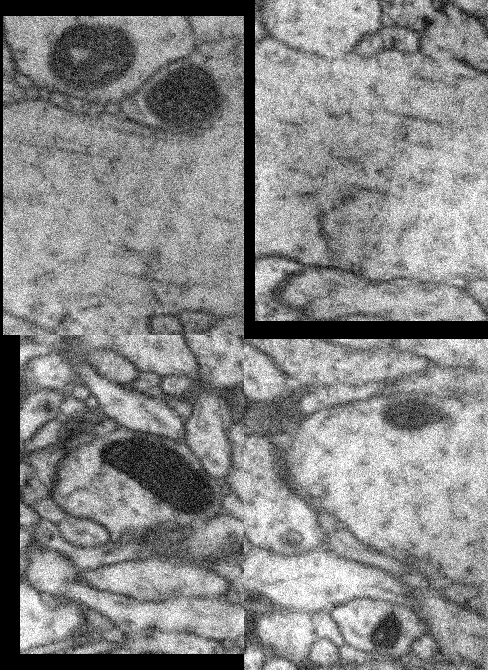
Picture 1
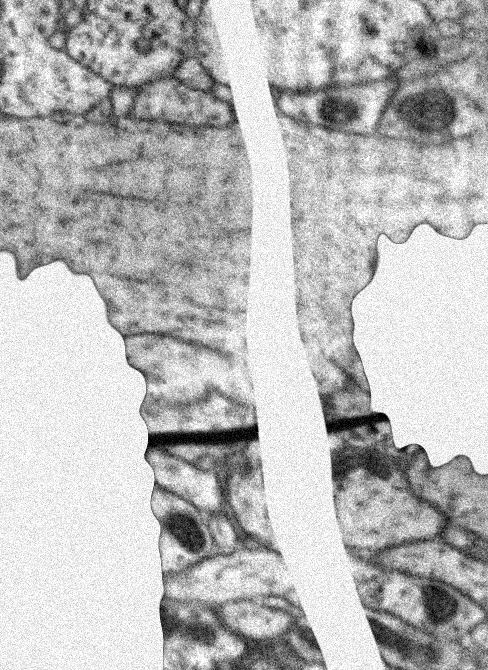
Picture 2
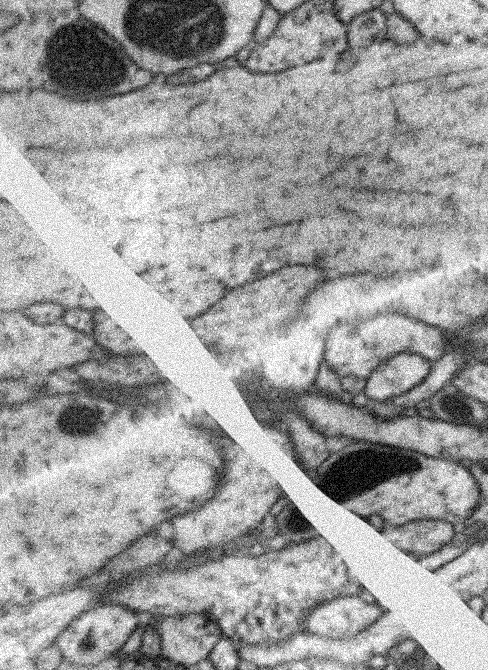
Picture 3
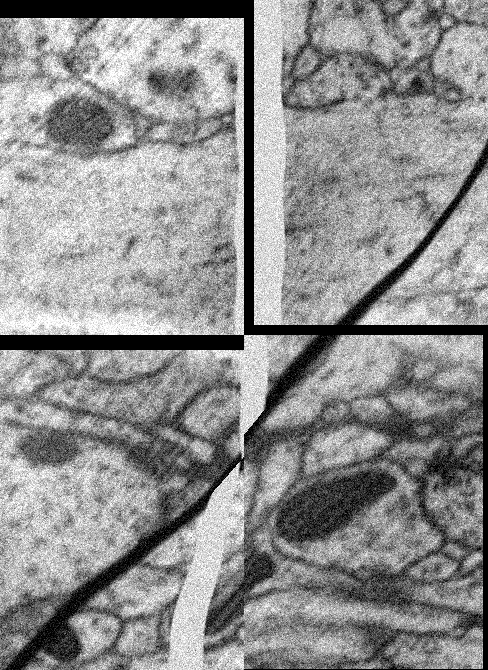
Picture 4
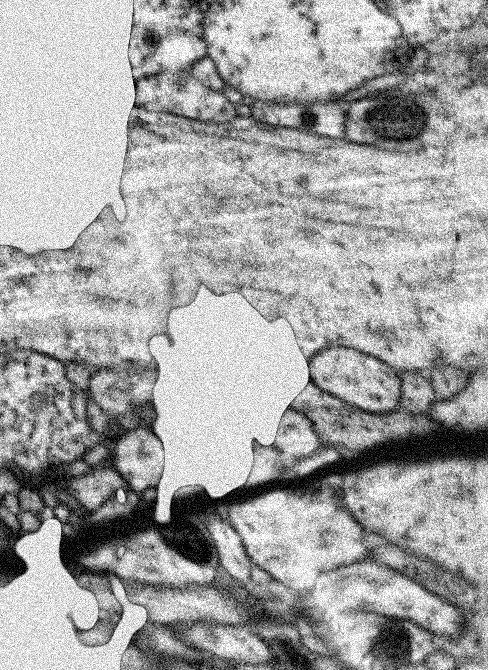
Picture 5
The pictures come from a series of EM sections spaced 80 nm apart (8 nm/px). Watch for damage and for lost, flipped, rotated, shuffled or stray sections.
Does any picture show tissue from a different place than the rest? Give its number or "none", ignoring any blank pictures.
none

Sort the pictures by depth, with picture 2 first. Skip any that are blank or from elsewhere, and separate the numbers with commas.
2, 5, 4, 1, 3

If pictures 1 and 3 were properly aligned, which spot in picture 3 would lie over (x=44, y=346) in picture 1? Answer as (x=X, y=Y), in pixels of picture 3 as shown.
(x=463, y=357)

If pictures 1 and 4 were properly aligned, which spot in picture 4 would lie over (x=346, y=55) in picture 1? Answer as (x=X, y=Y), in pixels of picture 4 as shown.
(x=470, y=95)

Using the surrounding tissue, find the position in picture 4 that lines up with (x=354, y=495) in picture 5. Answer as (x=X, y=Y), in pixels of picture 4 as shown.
(x=124, y=525)

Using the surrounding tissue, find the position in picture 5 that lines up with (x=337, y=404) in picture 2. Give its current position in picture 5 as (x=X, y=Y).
(x=285, y=429)

